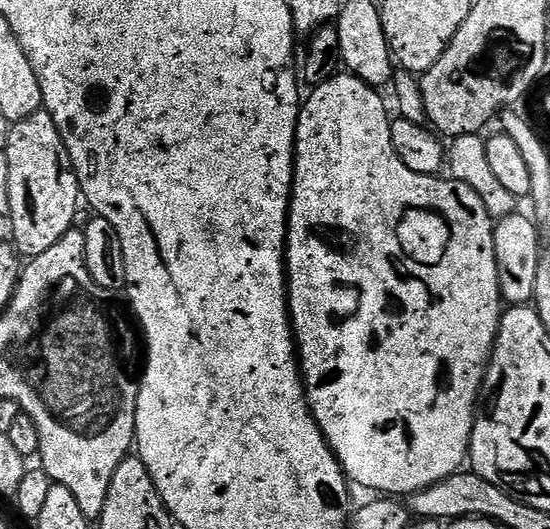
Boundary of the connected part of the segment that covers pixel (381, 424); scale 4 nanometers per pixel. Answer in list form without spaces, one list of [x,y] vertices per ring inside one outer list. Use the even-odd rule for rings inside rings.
[[[338,73],[312,88],[301,104],[297,150],[293,160],[293,197],[289,204],[289,314],[299,344],[301,373],[307,380],[309,408],[313,410],[313,416],[346,476],[356,486],[358,483],[361,487],[377,491],[373,493],[385,497],[408,497],[458,474],[464,468],[461,466],[466,466],[473,425],[479,418],[477,398],[485,383],[485,370],[491,367],[497,334],[501,332],[503,296],[501,270],[497,268],[495,253],[495,219],[489,214],[487,205],[471,185],[452,177],[415,173],[415,169],[407,169],[407,165],[403,165],[391,141],[391,114],[385,108],[381,95],[378,88],[370,87],[356,75]]]

